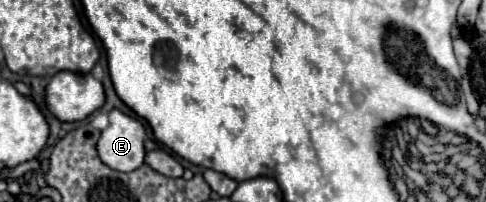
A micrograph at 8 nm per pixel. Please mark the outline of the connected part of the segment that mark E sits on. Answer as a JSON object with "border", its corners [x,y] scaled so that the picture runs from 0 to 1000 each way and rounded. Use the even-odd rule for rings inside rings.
{"border":[[[226,550],[226,619],[202,688],[206,787],[239,847],[276,847],[296,807],[296,619],[243,550]]]}

